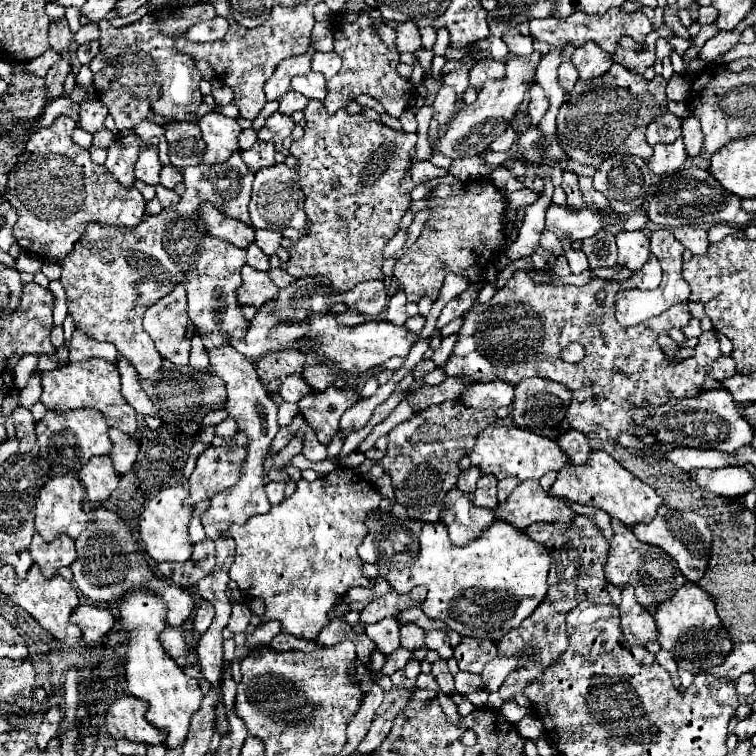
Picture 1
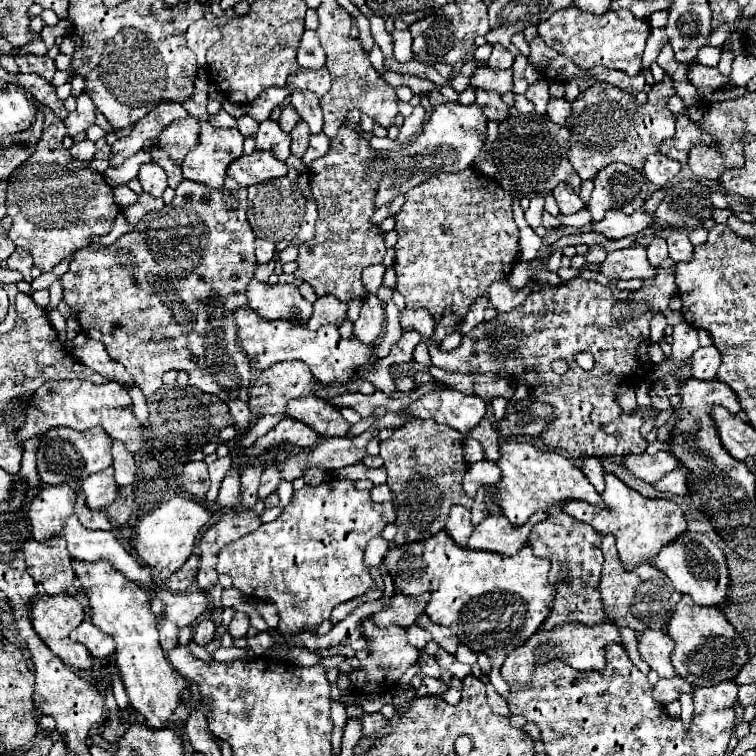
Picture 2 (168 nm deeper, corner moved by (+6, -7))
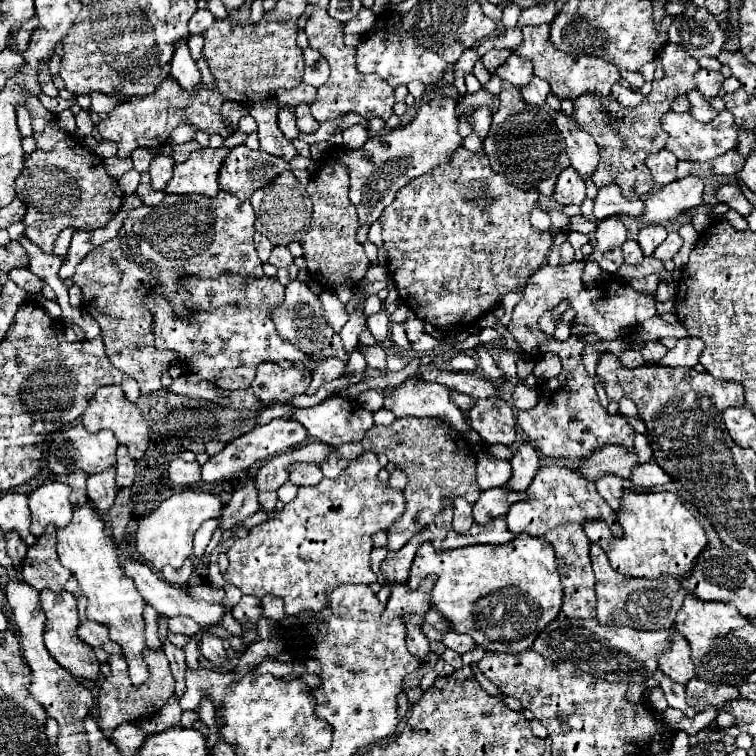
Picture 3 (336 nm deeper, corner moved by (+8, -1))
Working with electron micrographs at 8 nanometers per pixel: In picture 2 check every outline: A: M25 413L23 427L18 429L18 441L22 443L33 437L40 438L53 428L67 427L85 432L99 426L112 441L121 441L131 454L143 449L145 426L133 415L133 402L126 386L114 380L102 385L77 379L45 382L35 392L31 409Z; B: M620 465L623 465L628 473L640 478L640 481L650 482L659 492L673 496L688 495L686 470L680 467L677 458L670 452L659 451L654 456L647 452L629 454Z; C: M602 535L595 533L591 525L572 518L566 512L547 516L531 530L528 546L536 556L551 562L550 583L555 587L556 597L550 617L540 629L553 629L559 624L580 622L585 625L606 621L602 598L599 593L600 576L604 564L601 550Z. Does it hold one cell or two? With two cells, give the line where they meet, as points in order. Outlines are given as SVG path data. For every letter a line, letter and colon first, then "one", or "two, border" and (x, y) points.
A: one
B: two, border (679, 467), (664, 473), (652, 485)
C: one

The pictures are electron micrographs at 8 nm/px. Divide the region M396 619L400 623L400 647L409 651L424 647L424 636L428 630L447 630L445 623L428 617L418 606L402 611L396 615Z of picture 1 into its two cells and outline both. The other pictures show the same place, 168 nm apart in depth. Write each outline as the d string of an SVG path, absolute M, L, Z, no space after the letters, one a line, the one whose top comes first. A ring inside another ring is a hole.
M418 606L402 611L401 614L396 615L396 619L400 624L415 624L417 627L421 627L425 632L430 629L447 630L445 623L428 617L428 615L424 613L423 609Z
M400 624L400 647L416 651L424 647L425 631L415 624Z

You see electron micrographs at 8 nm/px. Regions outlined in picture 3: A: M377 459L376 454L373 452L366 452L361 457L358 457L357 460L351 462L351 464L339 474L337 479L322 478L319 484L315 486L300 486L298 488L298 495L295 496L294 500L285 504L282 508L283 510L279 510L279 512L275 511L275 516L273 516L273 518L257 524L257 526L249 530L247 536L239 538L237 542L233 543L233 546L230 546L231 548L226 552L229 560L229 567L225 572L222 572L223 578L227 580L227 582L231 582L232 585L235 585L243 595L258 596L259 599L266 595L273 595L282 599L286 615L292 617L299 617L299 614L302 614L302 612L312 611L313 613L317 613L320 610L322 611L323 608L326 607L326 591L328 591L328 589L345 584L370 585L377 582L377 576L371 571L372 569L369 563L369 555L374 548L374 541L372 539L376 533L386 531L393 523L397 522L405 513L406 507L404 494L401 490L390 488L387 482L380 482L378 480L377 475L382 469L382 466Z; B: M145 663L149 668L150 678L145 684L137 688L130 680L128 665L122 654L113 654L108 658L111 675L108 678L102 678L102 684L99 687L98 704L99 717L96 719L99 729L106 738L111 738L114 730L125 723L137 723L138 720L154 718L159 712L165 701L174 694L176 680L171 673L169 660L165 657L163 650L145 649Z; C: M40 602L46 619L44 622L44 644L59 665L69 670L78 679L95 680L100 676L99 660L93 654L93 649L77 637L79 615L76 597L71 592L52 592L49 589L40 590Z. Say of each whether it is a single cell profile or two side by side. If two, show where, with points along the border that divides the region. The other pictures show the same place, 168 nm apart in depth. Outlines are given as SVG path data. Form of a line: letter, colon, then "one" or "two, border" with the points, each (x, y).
A: one
B: one
C: one

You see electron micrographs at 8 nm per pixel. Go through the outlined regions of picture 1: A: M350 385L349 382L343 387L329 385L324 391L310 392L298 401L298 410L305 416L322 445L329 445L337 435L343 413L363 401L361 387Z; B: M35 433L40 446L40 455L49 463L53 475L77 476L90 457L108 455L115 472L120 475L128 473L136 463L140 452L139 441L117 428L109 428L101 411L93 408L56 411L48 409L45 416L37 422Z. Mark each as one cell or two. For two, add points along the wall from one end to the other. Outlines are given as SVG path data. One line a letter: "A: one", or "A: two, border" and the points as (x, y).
A: one
B: two, border (110, 428), (107, 431), (111, 442), (108, 454)

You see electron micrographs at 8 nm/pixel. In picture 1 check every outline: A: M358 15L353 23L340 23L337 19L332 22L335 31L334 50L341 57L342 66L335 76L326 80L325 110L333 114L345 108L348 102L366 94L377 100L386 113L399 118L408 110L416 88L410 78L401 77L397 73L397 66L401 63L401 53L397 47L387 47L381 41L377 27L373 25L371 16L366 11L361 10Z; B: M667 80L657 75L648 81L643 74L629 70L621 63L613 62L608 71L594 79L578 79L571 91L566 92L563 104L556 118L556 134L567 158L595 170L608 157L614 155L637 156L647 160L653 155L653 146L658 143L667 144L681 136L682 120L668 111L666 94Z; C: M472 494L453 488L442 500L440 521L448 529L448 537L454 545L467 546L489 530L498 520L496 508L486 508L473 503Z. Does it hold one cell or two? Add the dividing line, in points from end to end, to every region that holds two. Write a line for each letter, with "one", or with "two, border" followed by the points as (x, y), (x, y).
A: one
B: two, border (666, 110), (655, 116), (646, 125), (645, 139), (652, 146)
C: one

